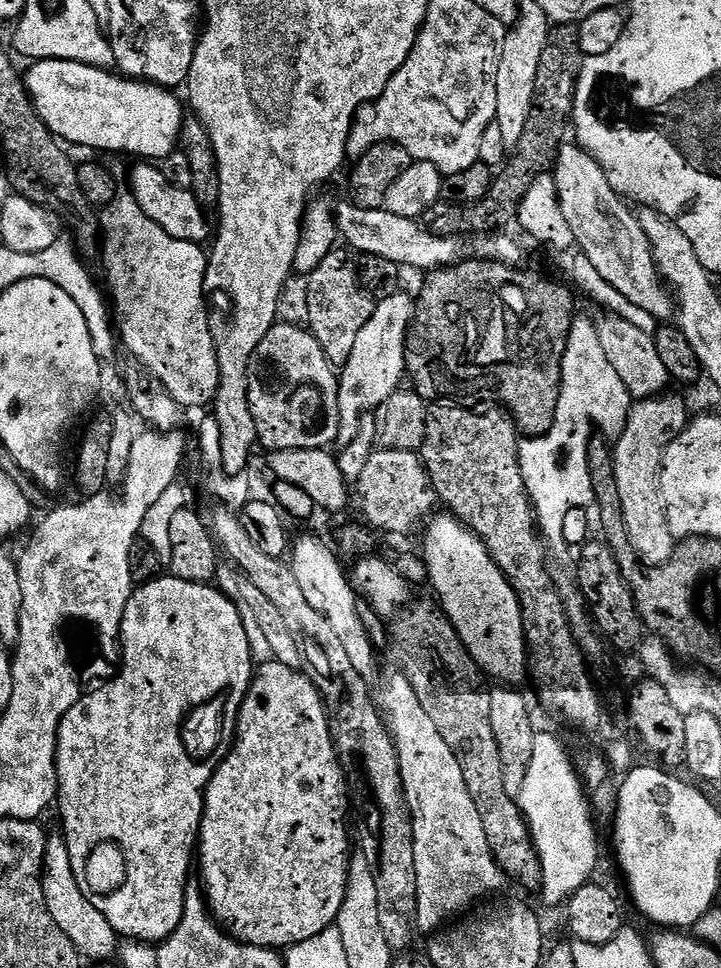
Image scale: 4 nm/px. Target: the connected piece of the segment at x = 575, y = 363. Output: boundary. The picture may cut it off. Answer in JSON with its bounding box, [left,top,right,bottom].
[520,315,633,546]

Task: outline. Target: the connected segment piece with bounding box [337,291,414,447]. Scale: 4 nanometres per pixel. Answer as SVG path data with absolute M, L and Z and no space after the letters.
M403 291L396 292L390 298L377 301L373 307L371 318L367 320L366 326L359 331L355 342L350 346L346 366L339 377L339 438L337 443L343 447L352 442L356 431L358 431L359 420L363 415L379 409L388 399L401 387L400 379L403 381L406 376L404 366L404 343L408 326L412 323L414 311L414 300L410 295L404 296Z

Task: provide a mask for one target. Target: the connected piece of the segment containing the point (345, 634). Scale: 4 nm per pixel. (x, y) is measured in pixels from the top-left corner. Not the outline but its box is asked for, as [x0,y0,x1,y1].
[290,536,506,934]

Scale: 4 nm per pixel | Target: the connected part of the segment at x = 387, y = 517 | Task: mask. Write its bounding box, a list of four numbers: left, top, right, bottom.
[358,448,438,536]

